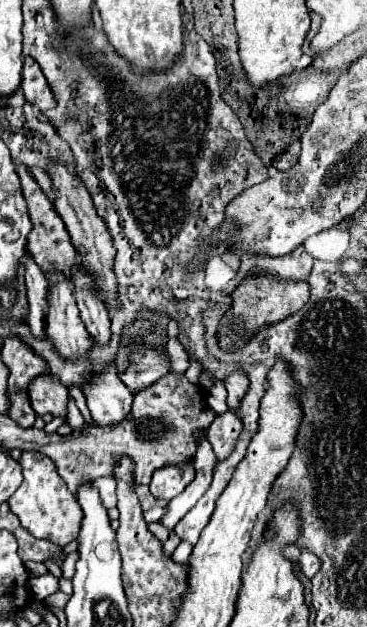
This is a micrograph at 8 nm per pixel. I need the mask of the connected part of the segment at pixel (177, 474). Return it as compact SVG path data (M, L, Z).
M183 464L183 466L163 466L159 472L153 472L151 480L151 494L159 500L171 500L179 496L187 484L195 478L195 468L193 464Z

